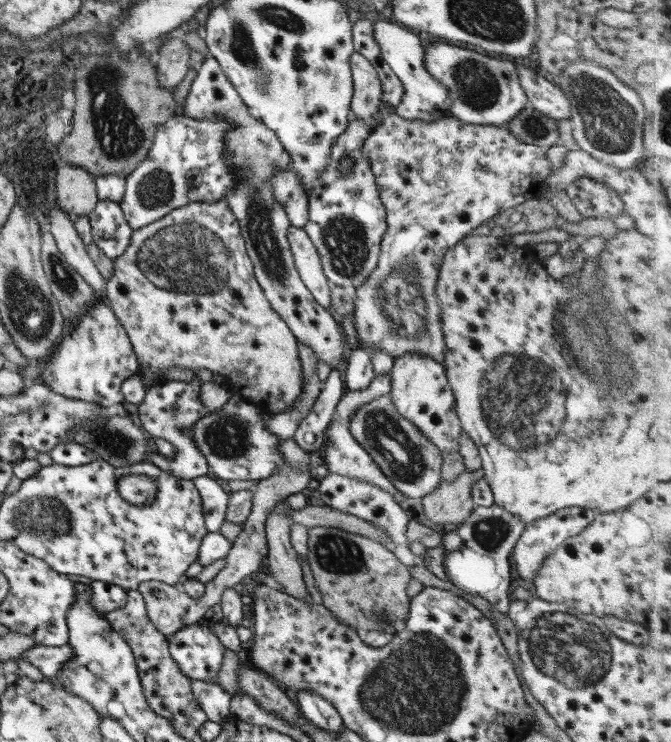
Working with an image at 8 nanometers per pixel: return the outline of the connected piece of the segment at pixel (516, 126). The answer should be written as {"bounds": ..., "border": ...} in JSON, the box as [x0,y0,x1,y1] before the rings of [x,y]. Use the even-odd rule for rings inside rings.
{"bounds":[505,106,561,150],"border":[[[526,106],[505,125],[520,142],[540,146],[544,150],[561,143],[555,118]]]}

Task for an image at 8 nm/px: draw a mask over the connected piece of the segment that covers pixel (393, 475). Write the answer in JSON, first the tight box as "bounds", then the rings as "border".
{"bounds":[349,394,442,502],"border":[[[384,394],[368,404],[360,406],[350,418],[349,430],[359,446],[376,462],[391,486],[400,490],[404,499],[420,502],[424,496],[433,494],[441,487],[442,458],[418,428],[396,410],[390,394]]]}

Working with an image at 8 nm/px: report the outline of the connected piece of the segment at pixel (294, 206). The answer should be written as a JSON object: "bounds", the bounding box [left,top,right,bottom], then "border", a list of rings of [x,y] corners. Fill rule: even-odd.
{"bounds":[272,167,309,229],"border":[[[291,167],[272,174],[272,191],[276,201],[284,207],[291,226],[304,229],[309,218],[309,193]]]}

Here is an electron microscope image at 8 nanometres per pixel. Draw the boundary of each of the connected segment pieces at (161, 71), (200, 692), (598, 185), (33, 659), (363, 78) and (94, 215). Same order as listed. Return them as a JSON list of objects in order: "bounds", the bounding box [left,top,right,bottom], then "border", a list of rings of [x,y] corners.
[{"bounds":[155,34,190,89],"border":[[[176,34],[163,40],[158,52],[158,61],[155,62],[158,82],[164,89],[175,89],[179,86],[190,67],[190,50],[186,42],[174,36]]]},{"bounds":[191,679,232,724],"border":[[[192,679],[191,689],[195,698],[200,700],[208,721],[222,724],[232,717],[231,696],[218,683]]]},{"bounds":[566,177,624,218],"border":[[[588,177],[577,179],[566,188],[574,209],[582,216],[616,218],[624,210],[622,199],[612,187]]]},{"bounds":[17,644,72,680],"border":[[[68,644],[62,646],[34,645],[21,652],[17,659],[28,660],[32,666],[40,670],[45,679],[55,680],[62,665],[72,659],[72,648]]]},{"bounds":[349,52,383,126],"border":[[[354,52],[349,58],[353,76],[352,117],[360,118],[368,126],[381,124],[380,102],[383,87],[376,69],[365,56]]]},{"bounds":[88,200,134,258],"border":[[[98,200],[88,217],[94,244],[108,258],[118,258],[128,248],[134,232],[126,222],[122,207],[118,202]]]}]

